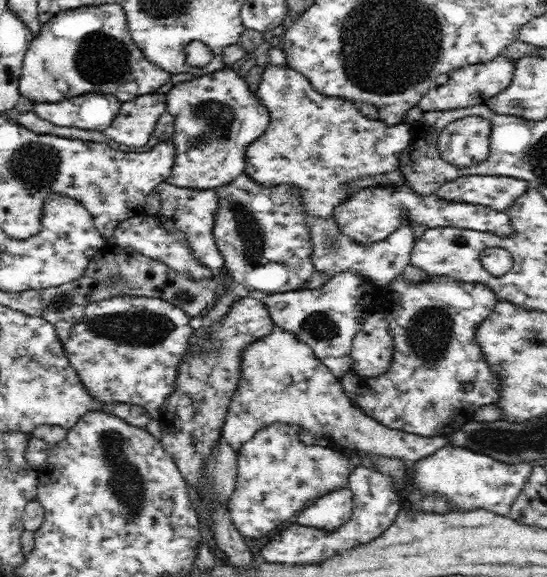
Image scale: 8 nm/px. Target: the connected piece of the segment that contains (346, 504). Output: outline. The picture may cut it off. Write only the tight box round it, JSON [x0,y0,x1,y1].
[297,486,354,530]

